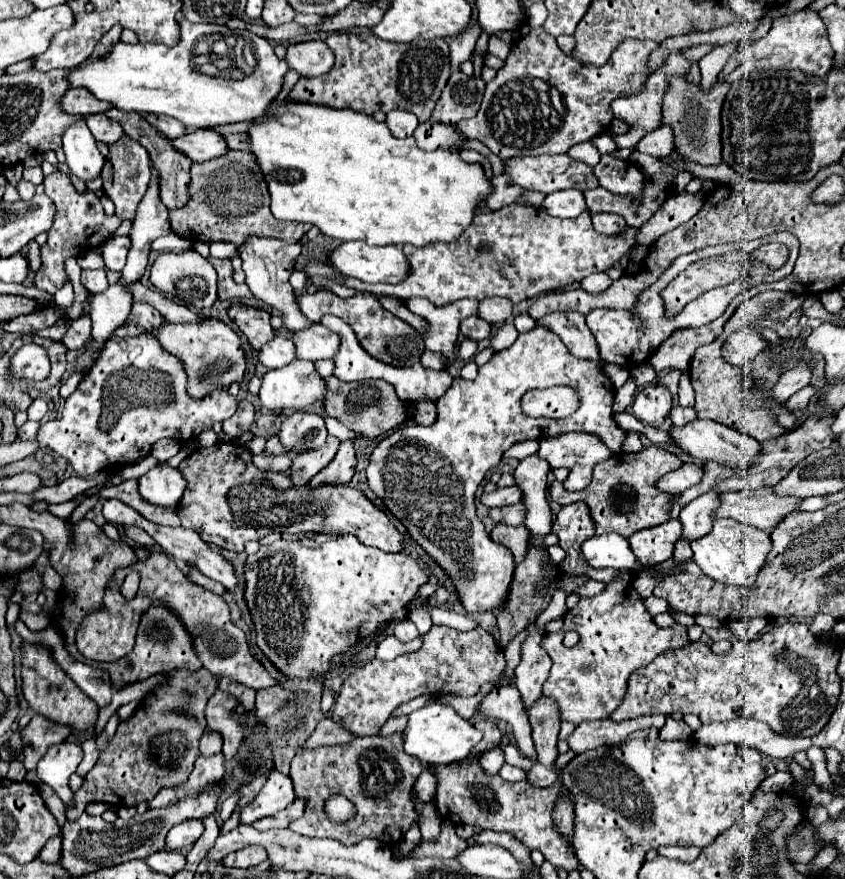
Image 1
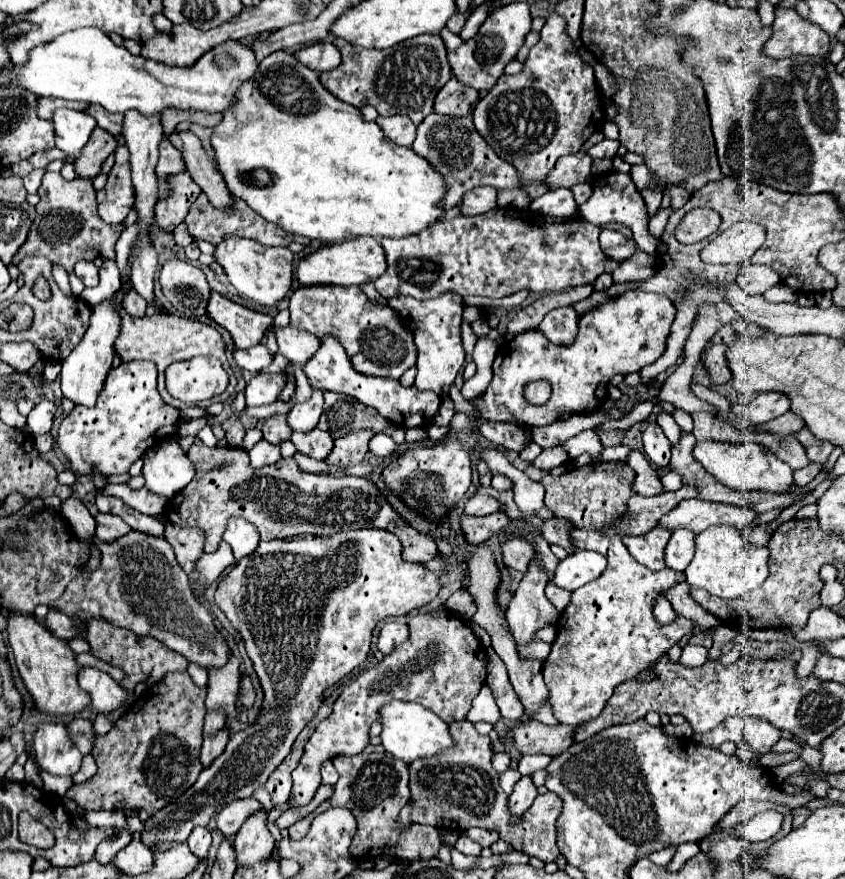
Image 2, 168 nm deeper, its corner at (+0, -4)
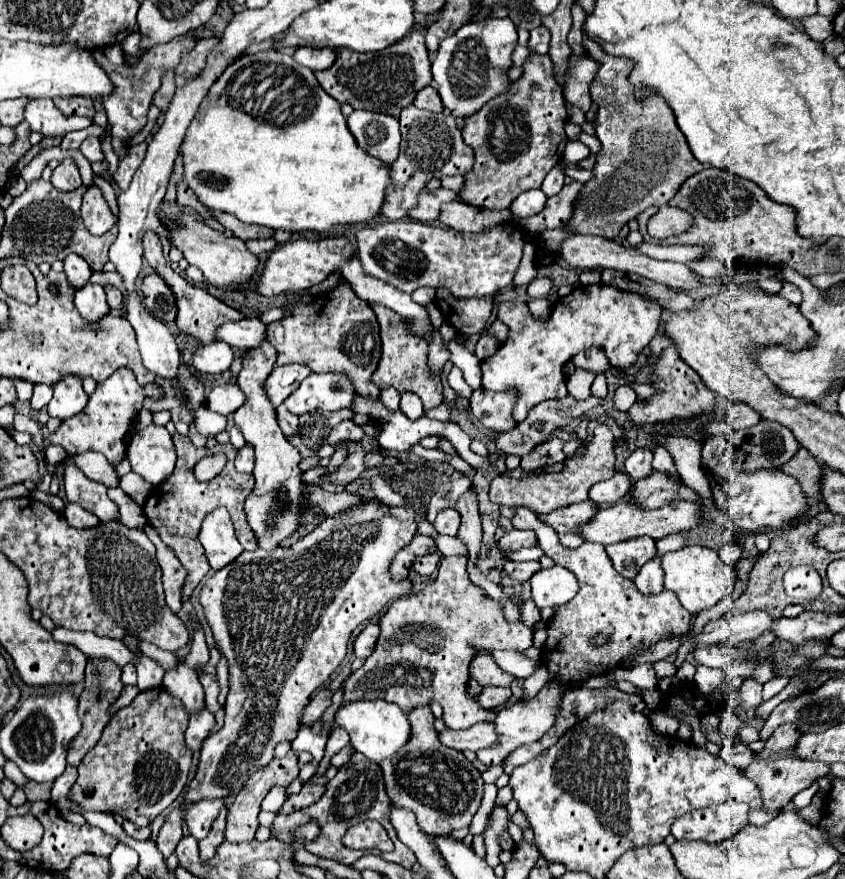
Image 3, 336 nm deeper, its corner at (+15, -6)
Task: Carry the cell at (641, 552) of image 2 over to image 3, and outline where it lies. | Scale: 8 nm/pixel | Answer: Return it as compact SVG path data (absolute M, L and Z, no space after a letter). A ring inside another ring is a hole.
M640 537L640 539L628 539L628 541L608 545L606 553L620 575L624 575L626 579L634 579L640 567L656 555L656 545L654 539Z

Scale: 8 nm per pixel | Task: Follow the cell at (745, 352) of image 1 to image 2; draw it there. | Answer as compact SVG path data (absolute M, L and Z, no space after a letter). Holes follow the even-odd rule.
M715 343L707 349L707 371L713 383L727 383L731 381L731 369L727 365L725 351L729 349L727 343Z

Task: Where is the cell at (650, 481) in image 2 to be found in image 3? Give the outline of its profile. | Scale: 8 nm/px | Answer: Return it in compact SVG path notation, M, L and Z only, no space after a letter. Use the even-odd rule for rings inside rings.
M616 473L612 479L592 485L588 491L588 497L598 505L602 505L602 503L612 505L612 503L618 503L622 497L626 497L630 487L632 487L632 483L630 483L628 475Z

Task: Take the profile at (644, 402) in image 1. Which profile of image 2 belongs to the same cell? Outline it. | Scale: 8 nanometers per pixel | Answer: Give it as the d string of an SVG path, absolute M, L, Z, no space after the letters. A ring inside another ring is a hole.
M649 423L647 429L643 431L643 447L645 447L645 455L651 463L665 467L669 465L671 459L671 443L665 437L663 429L659 423Z

